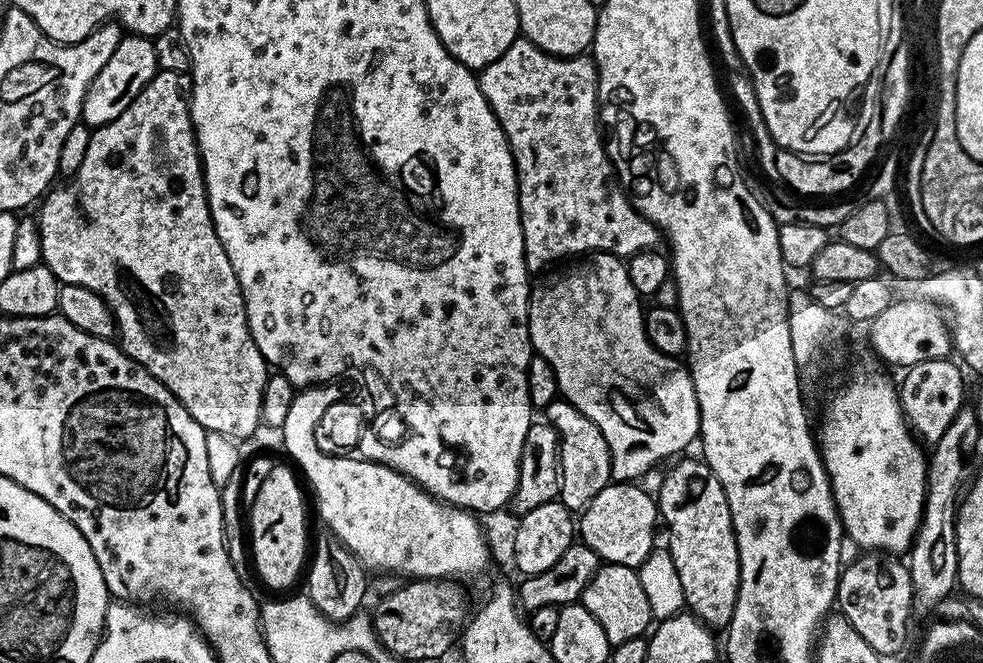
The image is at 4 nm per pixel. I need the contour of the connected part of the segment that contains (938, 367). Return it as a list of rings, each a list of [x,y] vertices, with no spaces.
[[[952,358],[918,362],[913,368],[903,373],[904,381],[899,381],[900,405],[904,408],[904,418],[908,421],[913,433],[921,441],[934,446],[946,434],[946,426],[965,407],[964,376]]]

